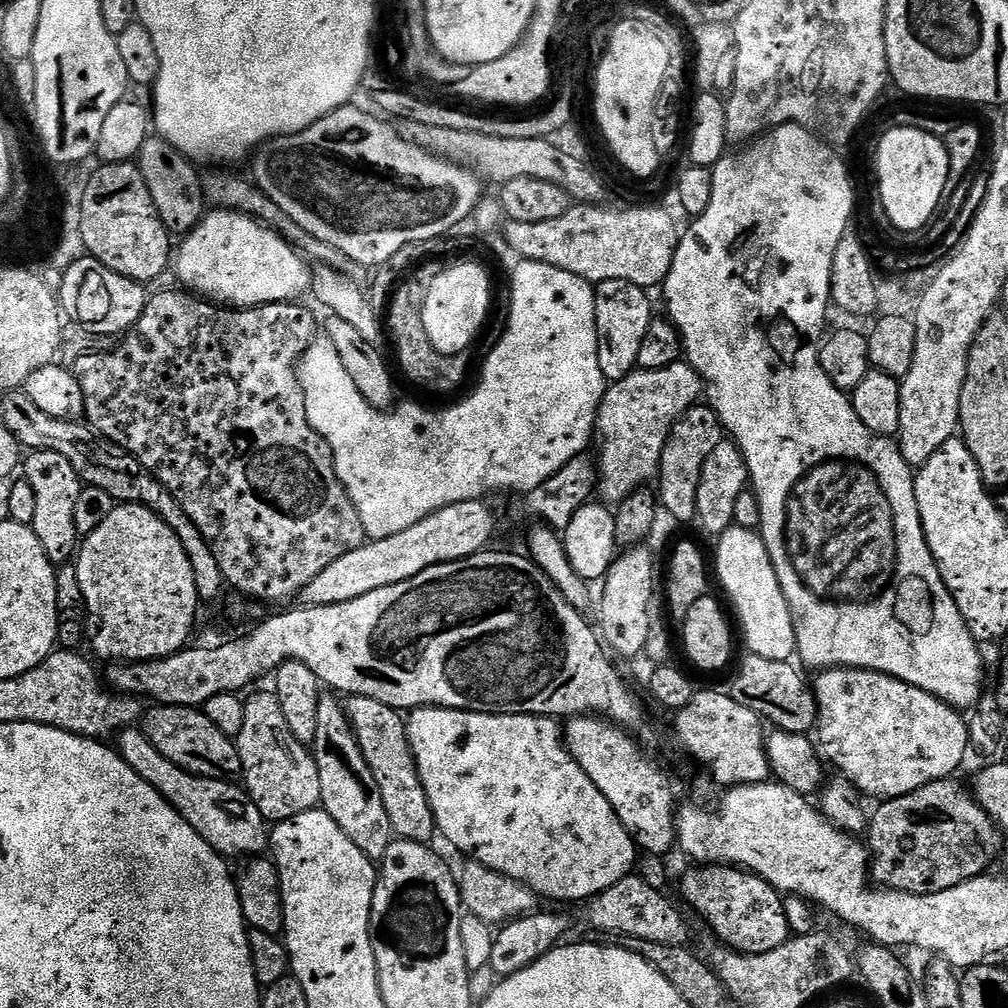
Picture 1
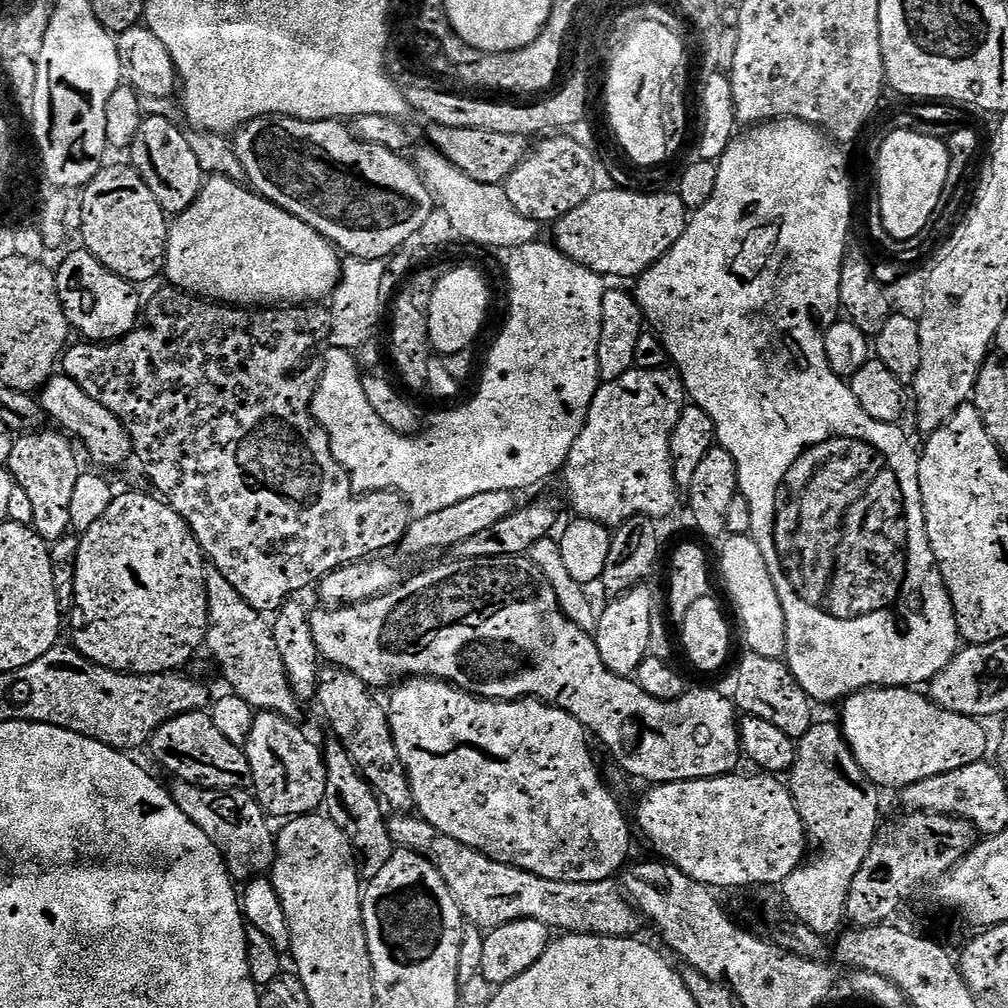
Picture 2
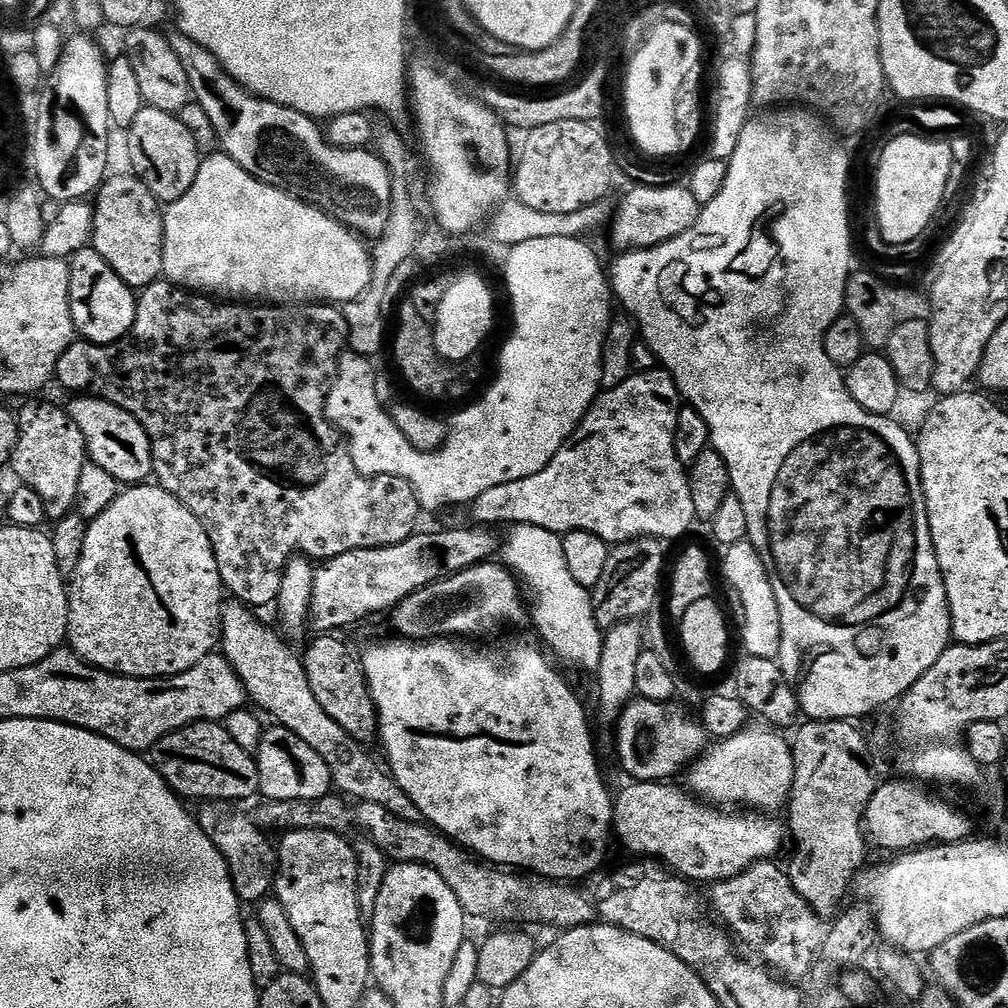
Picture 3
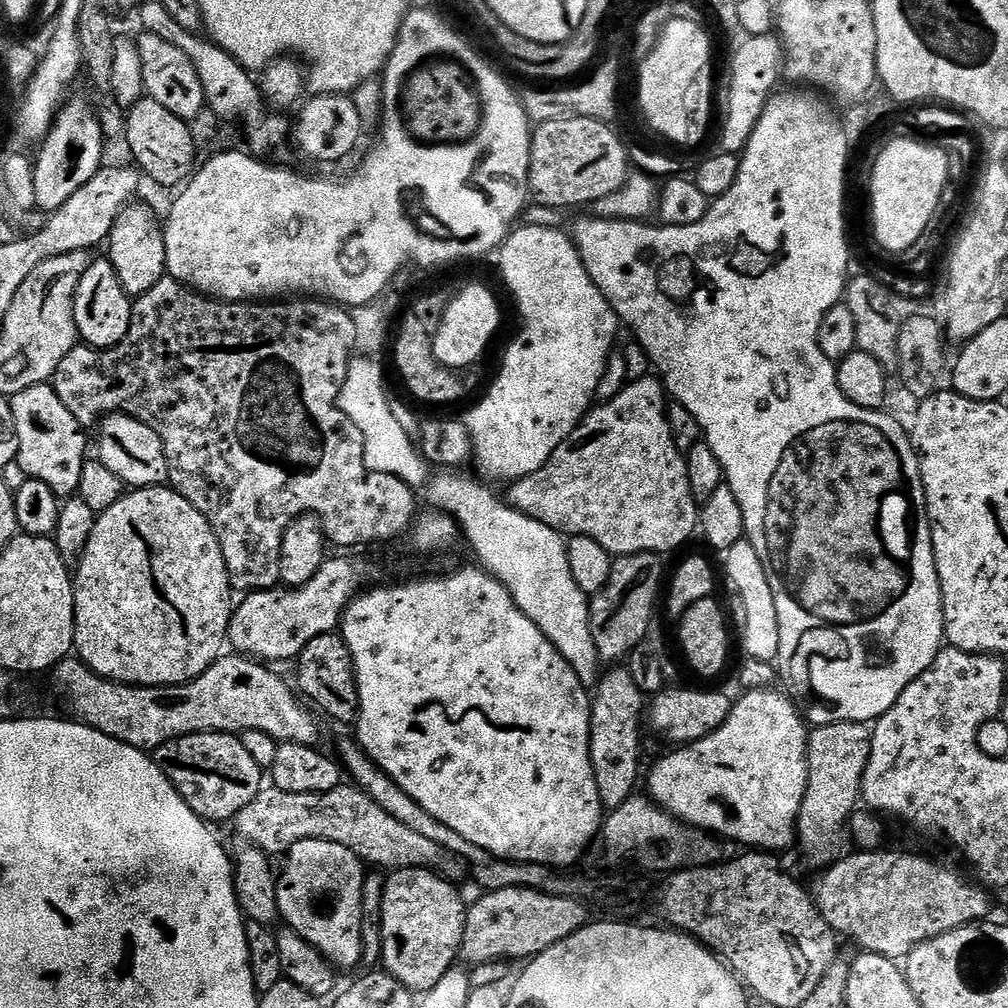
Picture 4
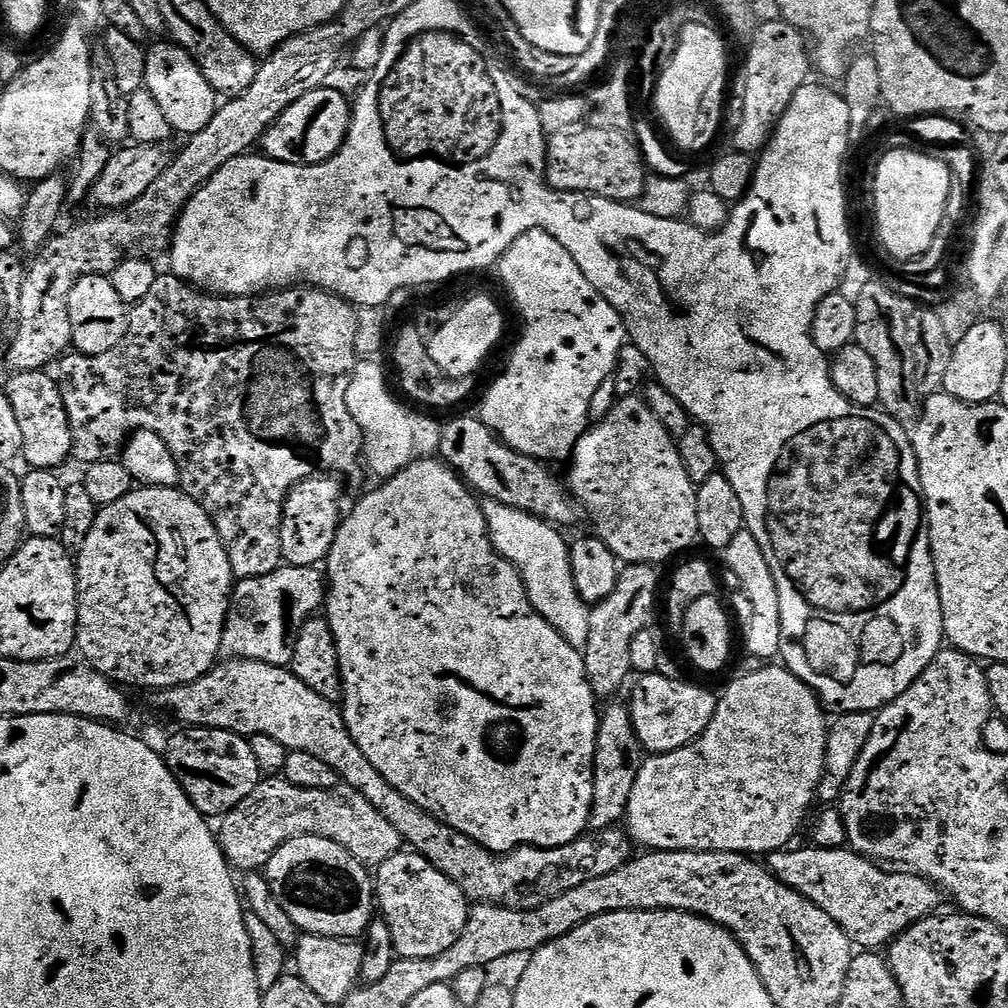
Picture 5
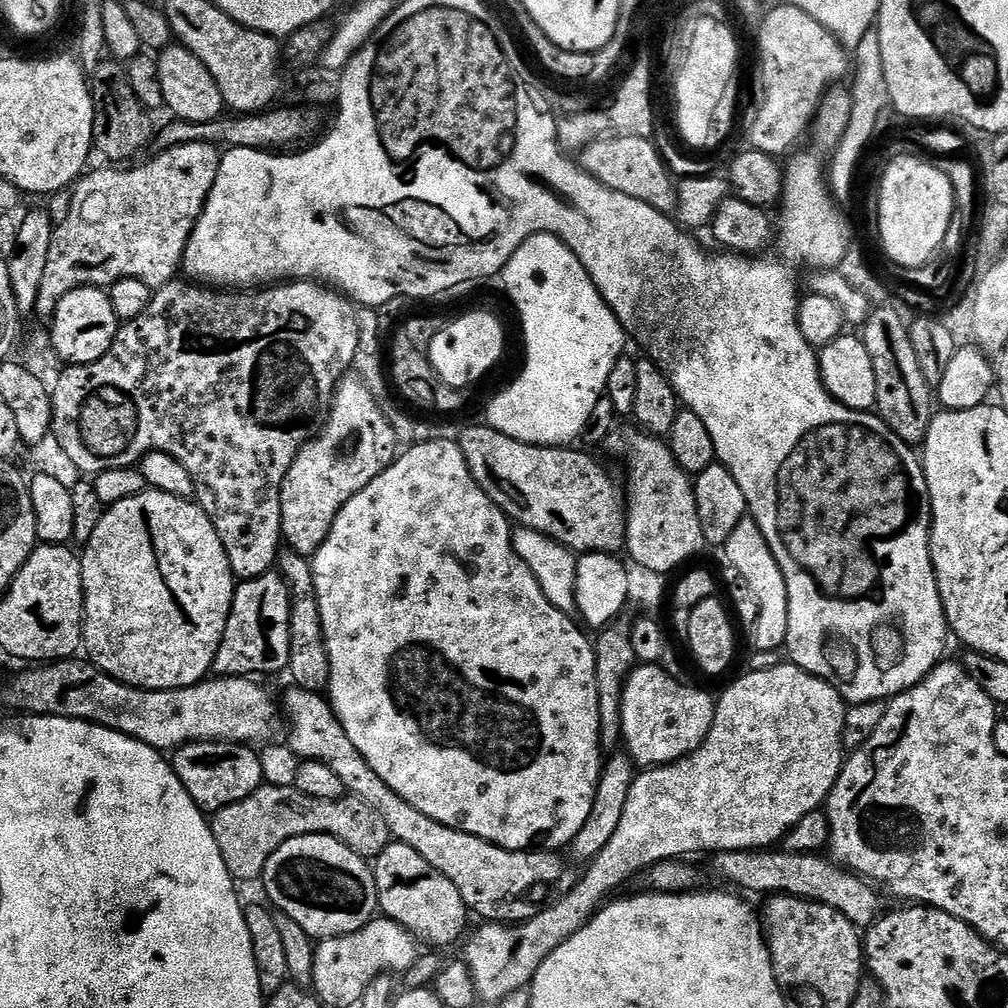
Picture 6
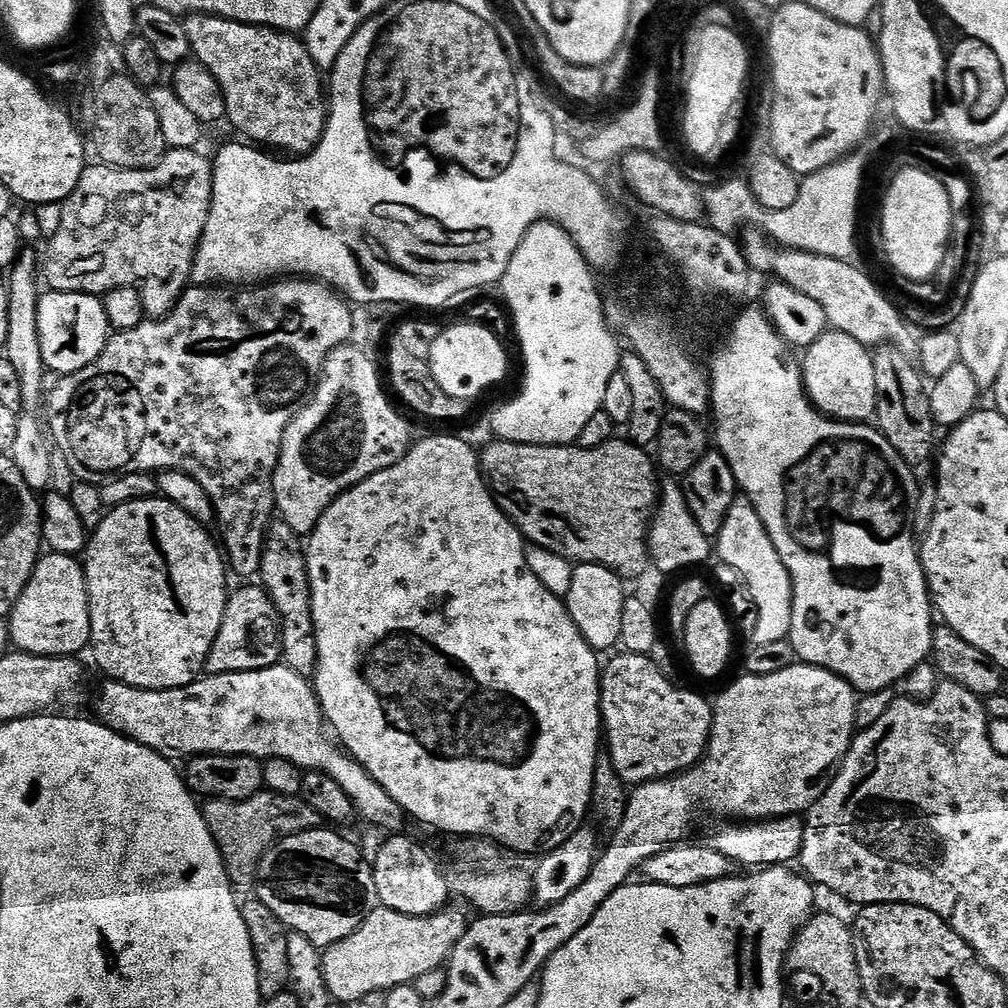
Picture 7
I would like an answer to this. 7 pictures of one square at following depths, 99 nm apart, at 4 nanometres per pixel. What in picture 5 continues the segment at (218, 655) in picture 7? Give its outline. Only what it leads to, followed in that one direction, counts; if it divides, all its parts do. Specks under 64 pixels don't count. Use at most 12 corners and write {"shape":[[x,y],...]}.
{"shape":[[319,567],[239,581],[221,657],[288,668],[325,604]]}

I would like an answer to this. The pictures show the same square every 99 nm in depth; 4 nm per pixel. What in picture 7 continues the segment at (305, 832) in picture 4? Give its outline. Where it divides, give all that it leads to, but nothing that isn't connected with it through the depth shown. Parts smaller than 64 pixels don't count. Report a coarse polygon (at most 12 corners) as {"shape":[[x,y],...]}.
{"shape":[[304,797],[205,799],[233,889],[287,836],[321,827]]}

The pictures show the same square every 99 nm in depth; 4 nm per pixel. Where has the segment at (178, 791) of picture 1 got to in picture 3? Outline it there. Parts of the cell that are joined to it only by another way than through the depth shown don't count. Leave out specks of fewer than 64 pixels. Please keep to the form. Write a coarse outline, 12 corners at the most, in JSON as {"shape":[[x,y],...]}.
{"shape":[[231,800],[199,805],[198,823],[228,867],[236,896],[273,891],[278,852]]}

